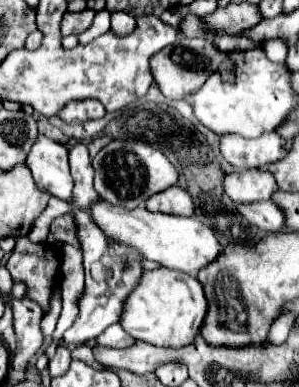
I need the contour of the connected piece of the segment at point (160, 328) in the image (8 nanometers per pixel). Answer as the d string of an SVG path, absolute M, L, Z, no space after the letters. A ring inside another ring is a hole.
M157 267L153 271L143 271L137 287L123 303L119 325L137 341L179 349L189 345L199 333L203 313L207 313L207 299L203 297L203 287L199 281L187 273Z

